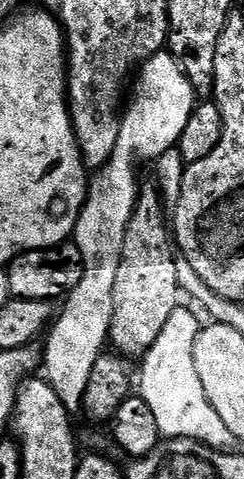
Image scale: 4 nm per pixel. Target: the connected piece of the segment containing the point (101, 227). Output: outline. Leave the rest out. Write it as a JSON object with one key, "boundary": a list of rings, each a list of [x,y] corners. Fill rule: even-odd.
{"boundary":[[[168,52],[156,54],[142,62],[136,78],[133,99],[130,102],[128,99],[127,109],[121,116],[115,152],[111,160],[107,160],[107,164],[92,175],[85,203],[81,205],[81,214],[71,235],[83,256],[83,280],[79,280],[77,287],[69,291],[63,302],[65,307],[62,310],[60,307],[44,339],[43,377],[51,384],[51,388],[55,388],[59,400],[70,412],[82,409],[81,401],[83,392],[87,392],[91,367],[95,365],[95,360],[99,360],[109,342],[115,276],[119,276],[127,224],[133,215],[139,193],[137,162],[152,163],[174,149],[183,136],[183,128],[187,128],[187,120],[191,120],[195,105],[192,84]]]}

